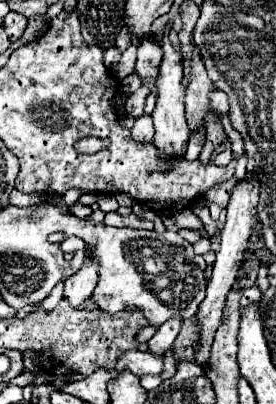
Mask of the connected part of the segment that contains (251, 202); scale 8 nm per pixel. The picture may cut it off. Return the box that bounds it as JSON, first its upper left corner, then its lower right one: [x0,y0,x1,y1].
[197,176,259,364]

